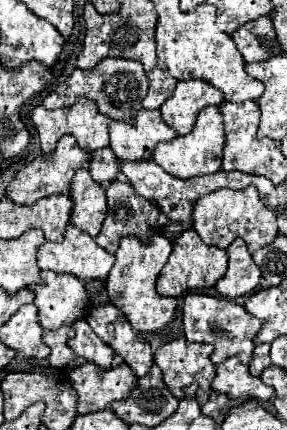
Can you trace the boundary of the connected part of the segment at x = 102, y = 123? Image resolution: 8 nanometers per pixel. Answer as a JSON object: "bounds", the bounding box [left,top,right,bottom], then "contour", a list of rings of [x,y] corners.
{"bounds":[32,98,112,152],"contour":[[[80,98],[76,104],[66,106],[62,110],[46,110],[42,106],[36,106],[32,110],[32,122],[34,122],[36,130],[38,130],[42,152],[52,152],[54,150],[54,144],[62,136],[66,136],[66,134],[72,134],[82,150],[92,152],[92,150],[98,150],[98,148],[108,146],[108,132],[110,132],[110,122],[112,120],[108,116],[102,116],[98,112],[98,108],[94,108],[94,102],[92,100]]]}

